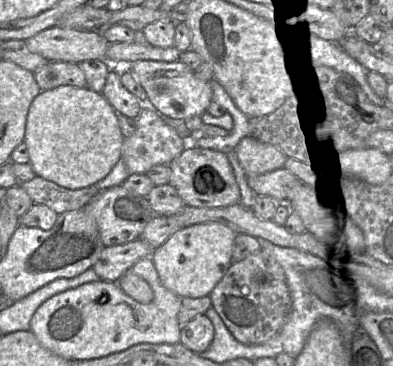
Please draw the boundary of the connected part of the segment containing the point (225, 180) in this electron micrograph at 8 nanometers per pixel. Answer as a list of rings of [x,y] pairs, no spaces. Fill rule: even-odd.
[[[188,147],[169,163],[171,178],[169,185],[173,186],[186,205],[203,208],[227,207],[239,203],[240,190],[233,169],[223,152]]]

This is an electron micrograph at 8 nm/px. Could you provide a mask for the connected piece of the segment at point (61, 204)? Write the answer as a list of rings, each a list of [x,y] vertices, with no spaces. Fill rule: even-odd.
[[[39,176],[18,185],[25,190],[34,204],[45,205],[58,215],[83,208],[100,193],[94,185],[80,189],[67,189]]]

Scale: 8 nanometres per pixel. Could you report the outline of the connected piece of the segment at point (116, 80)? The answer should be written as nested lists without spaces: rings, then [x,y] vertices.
[[[111,68],[102,95],[114,108],[116,113],[136,119],[141,110],[141,101],[129,92],[121,82],[120,69]]]

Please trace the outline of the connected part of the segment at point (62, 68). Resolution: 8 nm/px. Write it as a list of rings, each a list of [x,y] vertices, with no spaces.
[[[49,61],[34,73],[41,91],[50,90],[63,85],[83,88],[86,77],[78,63],[65,61]]]

